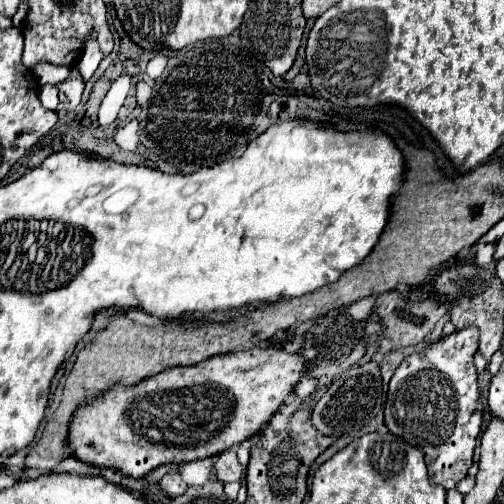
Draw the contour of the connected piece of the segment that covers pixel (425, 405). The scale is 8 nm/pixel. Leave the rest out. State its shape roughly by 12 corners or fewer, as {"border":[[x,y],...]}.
{"border":[[478,330],[408,356],[384,422],[432,484],[466,478],[482,404]]}

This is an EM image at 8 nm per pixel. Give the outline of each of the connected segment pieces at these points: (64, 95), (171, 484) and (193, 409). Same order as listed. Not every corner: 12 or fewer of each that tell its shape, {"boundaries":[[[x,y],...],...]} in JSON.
{"boundaries":[[[74,68],[70,80],[60,84],[60,108],[74,110],[84,90]],[[170,470],[160,488],[170,496],[186,492],[186,482],[178,470]],[[282,344],[76,412],[72,454],[142,478],[258,434],[310,368]]]}

